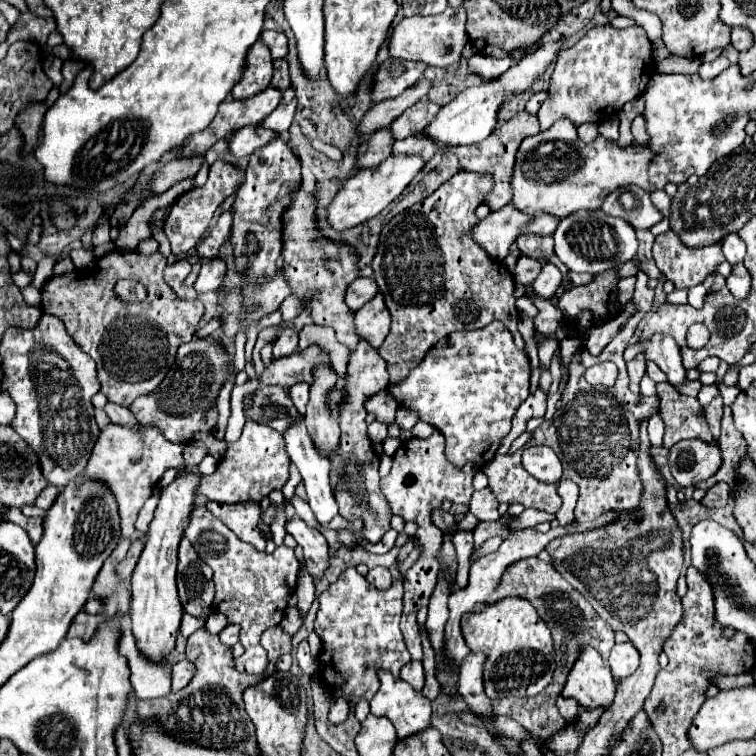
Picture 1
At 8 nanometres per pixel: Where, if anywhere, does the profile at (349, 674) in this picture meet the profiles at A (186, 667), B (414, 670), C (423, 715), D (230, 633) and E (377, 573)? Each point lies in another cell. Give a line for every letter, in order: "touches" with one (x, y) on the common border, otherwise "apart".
A: apart
B: touches (401, 667)
C: touches (379, 679)
D: apart
E: touches (375, 586)

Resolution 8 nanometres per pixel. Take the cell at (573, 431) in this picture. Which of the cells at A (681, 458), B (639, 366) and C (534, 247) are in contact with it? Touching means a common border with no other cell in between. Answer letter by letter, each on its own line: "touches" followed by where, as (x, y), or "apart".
A: apart
B: touches (627, 372)
C: apart

